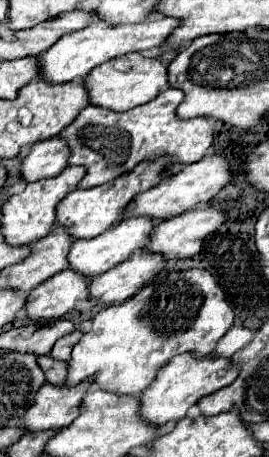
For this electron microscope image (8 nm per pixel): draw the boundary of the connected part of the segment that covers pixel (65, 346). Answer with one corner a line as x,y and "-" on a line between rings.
75,330
75,332
63,336
61,340
57,340
55,346
53,346
53,350
49,352
51,358
55,358
55,360
63,360
63,362
69,362
69,358
71,358
71,350
73,350
73,346
79,342
81,336
83,336
83,334
81,334
79,330

